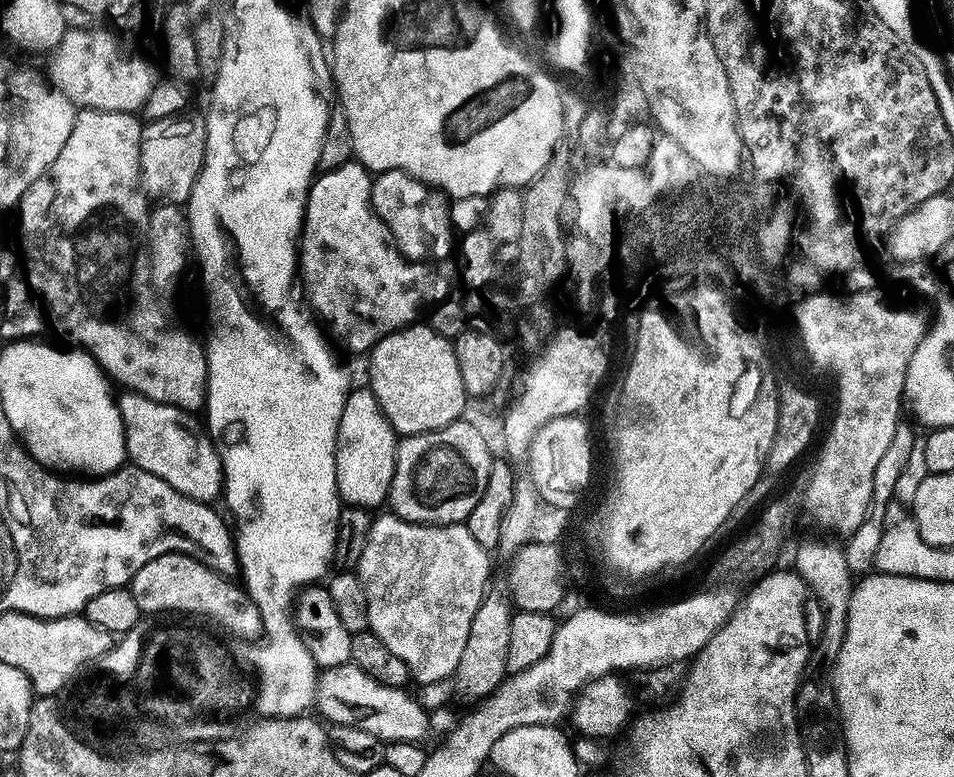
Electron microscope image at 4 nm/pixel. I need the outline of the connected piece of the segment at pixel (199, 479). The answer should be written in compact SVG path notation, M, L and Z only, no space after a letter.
M125 391L123 395L118 403L126 434L128 460L135 467L146 470L146 474L154 474L154 478L162 478L162 482L174 486L178 494L186 494L186 498L200 504L215 505L224 494L224 467L201 421L199 424L193 413L159 404L136 392Z

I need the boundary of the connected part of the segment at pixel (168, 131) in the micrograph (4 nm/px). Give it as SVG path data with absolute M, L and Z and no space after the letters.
M185 114L153 120L144 129L142 138L142 178L149 201L157 205L187 205L192 199L198 178L206 162L208 122L203 115Z

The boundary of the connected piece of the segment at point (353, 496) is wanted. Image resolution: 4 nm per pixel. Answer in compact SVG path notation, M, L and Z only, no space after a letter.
M371 390L364 392L349 391L348 401L342 410L340 429L338 430L338 447L336 447L336 481L340 491L340 499L345 505L353 508L367 508L380 510L389 503L396 469L396 449L398 447L398 434L392 429L392 424L386 418L378 398Z

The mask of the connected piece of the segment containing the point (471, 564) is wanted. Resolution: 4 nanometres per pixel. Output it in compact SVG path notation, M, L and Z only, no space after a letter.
M395 514L388 516L377 515L372 521L370 542L366 542L366 554L362 554L362 562L358 566L360 581L366 586L366 598L370 602L370 628L378 638L393 652L398 659L409 668L411 679L417 685L442 682L444 679L455 677L458 666L462 662L462 653L466 651L466 642L470 638L470 626L474 626L474 614L478 614L478 606L482 606L485 596L490 591L488 579L492 576L493 557L470 534L470 530L463 524L449 524L447 526L429 526L427 524L412 524L409 520Z

